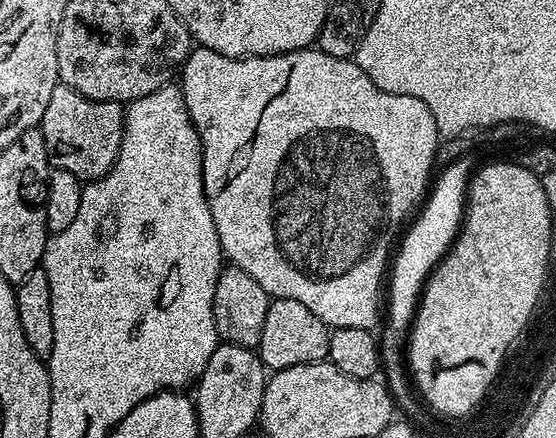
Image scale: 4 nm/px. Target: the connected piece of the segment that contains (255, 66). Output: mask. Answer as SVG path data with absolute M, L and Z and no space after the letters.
M196 46L184 61L178 85L184 91L190 120L200 137L204 191L225 259L231 265L242 268L242 272L254 276L254 280L258 280L258 284L262 284L262 288L272 298L298 300L298 304L306 304L306 308L310 308L310 312L314 312L314 316L318 316L318 320L322 320L329 328L366 328L375 331L376 321L380 322L382 318L380 285L385 285L386 271L390 266L388 249L392 241L393 246L397 241L396 229L403 224L412 205L425 197L434 174L432 166L437 161L437 146L442 141L428 105L414 96L391 94L378 88L378 84L374 84L374 80L362 72L356 61L323 54L318 48L261 58L231 58L205 46Z

